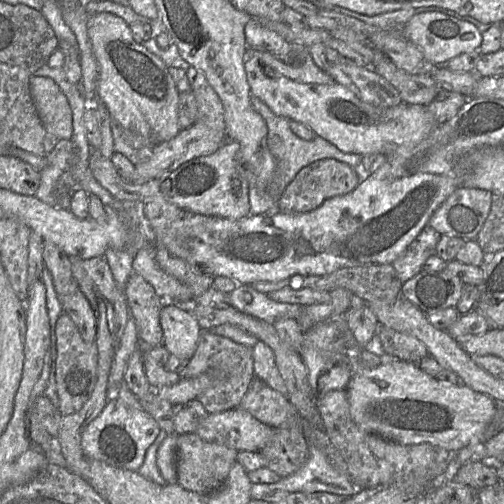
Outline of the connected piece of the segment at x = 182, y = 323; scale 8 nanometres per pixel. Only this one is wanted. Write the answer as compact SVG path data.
M165 303L160 312L163 345L171 355L191 359L203 330L191 312L175 303Z

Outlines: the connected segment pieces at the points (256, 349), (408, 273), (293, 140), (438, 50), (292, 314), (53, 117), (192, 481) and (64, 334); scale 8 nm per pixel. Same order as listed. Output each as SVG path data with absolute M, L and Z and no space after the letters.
M263 341L253 346L255 376L274 390L286 396L287 388L276 364L273 350Z
M429 224L392 263L402 283L418 274L429 256L435 254L441 234Z
M251 95L251 104L252 107L263 117L267 125L267 138L260 153L262 156L266 153L271 155L275 163L275 169L272 178L267 182L264 188L259 188L257 186L249 187L249 216L262 214L273 207L277 207L278 198L294 179L299 170L315 161L331 158L346 163L353 168L360 169L360 155L342 152L332 143L316 135L311 140L303 140L290 130L289 120L287 118L274 114L260 99Z
M439 11L421 12L413 15L402 27L401 34L422 51L427 61L436 66L446 65L451 58L461 53L479 49L482 43L482 32L476 26Z
M251 285L238 286L228 294L228 303L240 312L270 324L282 318L298 320L303 306L281 303Z
M32 76L30 92L38 116L47 132L58 140L71 140L72 111L60 87L51 78Z
M196 433L181 434L177 441L177 483L186 490L200 495L211 494L227 480L237 454L237 450L207 442Z
M62 313L56 321L55 336L57 408L65 417L79 411L91 397L97 380L98 351L95 342L84 341L76 324L67 313Z

